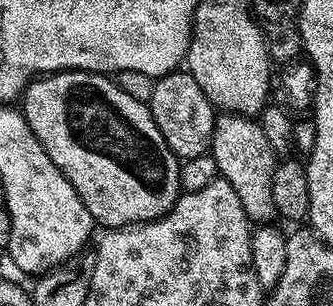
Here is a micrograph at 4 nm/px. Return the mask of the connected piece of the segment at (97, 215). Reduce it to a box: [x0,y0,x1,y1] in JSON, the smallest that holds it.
[20,69,180,230]

